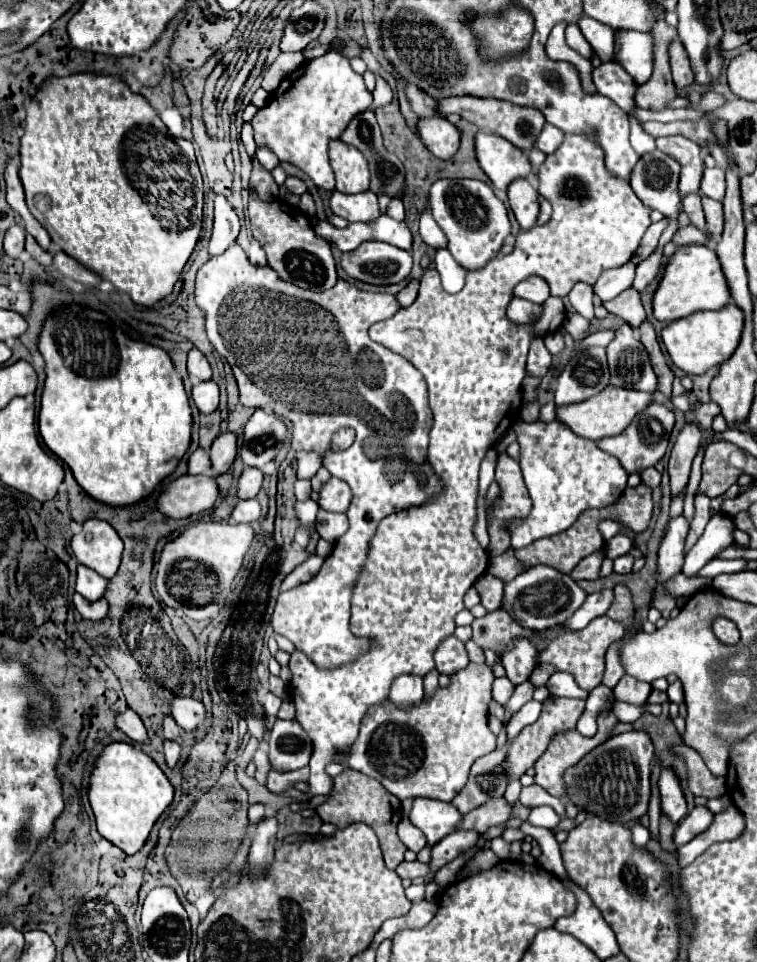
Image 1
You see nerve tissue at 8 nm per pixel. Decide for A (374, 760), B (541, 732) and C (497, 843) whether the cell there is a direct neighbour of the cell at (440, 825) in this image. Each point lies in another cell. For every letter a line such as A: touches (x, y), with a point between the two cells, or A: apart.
A: touches (433, 798)
B: touches (457, 808)
C: apart

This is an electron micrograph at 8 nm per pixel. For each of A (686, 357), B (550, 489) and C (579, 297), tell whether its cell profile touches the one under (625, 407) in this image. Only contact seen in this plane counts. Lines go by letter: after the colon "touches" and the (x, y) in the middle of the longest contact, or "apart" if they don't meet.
A: apart
B: touches (574, 431)
C: apart

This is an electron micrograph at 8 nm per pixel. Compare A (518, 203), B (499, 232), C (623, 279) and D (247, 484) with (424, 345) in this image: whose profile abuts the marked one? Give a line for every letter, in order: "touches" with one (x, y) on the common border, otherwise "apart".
A: touches (537, 191)
B: touches (484, 265)
C: touches (612, 268)
D: apart

